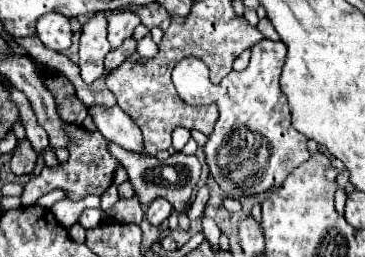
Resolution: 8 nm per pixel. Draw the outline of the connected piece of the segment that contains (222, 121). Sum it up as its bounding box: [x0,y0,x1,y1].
[173,39,311,199]

